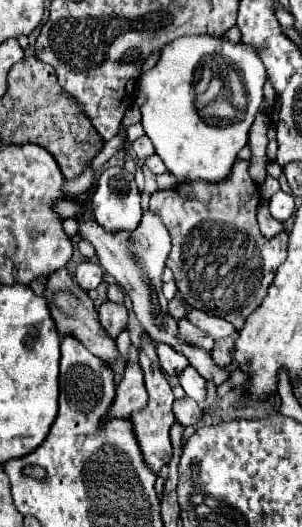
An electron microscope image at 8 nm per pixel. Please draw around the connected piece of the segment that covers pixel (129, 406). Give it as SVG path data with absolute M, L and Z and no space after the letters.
M129 363L125 369L125 375L123 375L123 381L117 385L115 399L113 399L109 411L105 413L105 417L101 419L101 423L105 425L113 417L129 419L133 411L139 411L145 405L147 405L147 389L143 383L143 371L139 365Z

